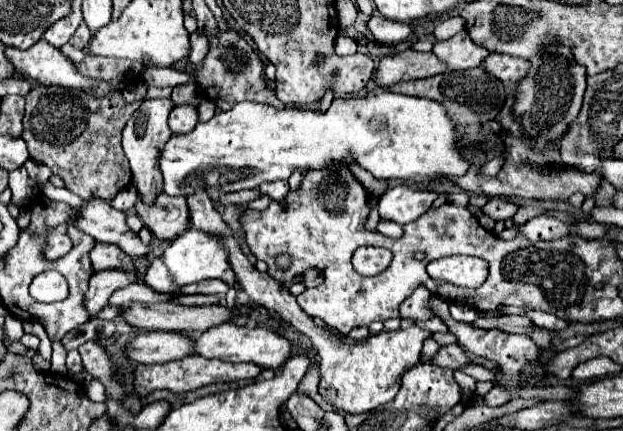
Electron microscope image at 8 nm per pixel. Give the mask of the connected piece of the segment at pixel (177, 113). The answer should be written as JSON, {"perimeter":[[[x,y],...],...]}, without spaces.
{"perimeter":[[[180,105],[174,107],[170,113],[170,129],[172,133],[188,133],[194,129],[194,125],[198,123],[198,111],[194,105]]]}

